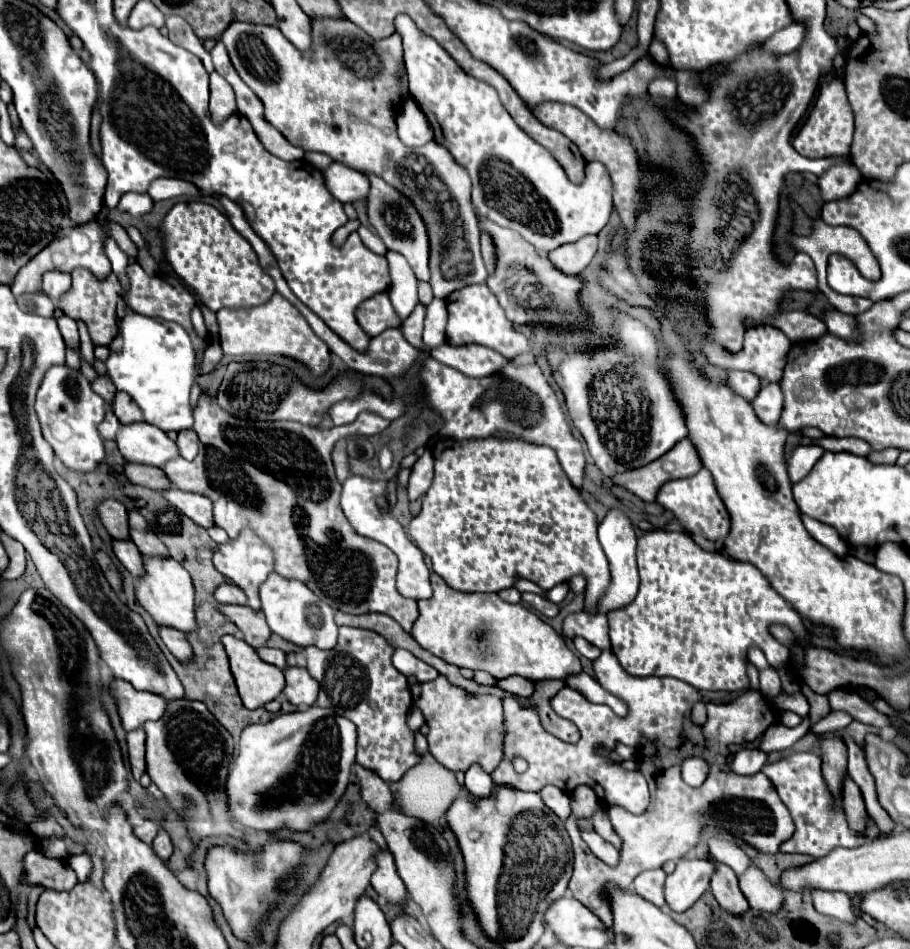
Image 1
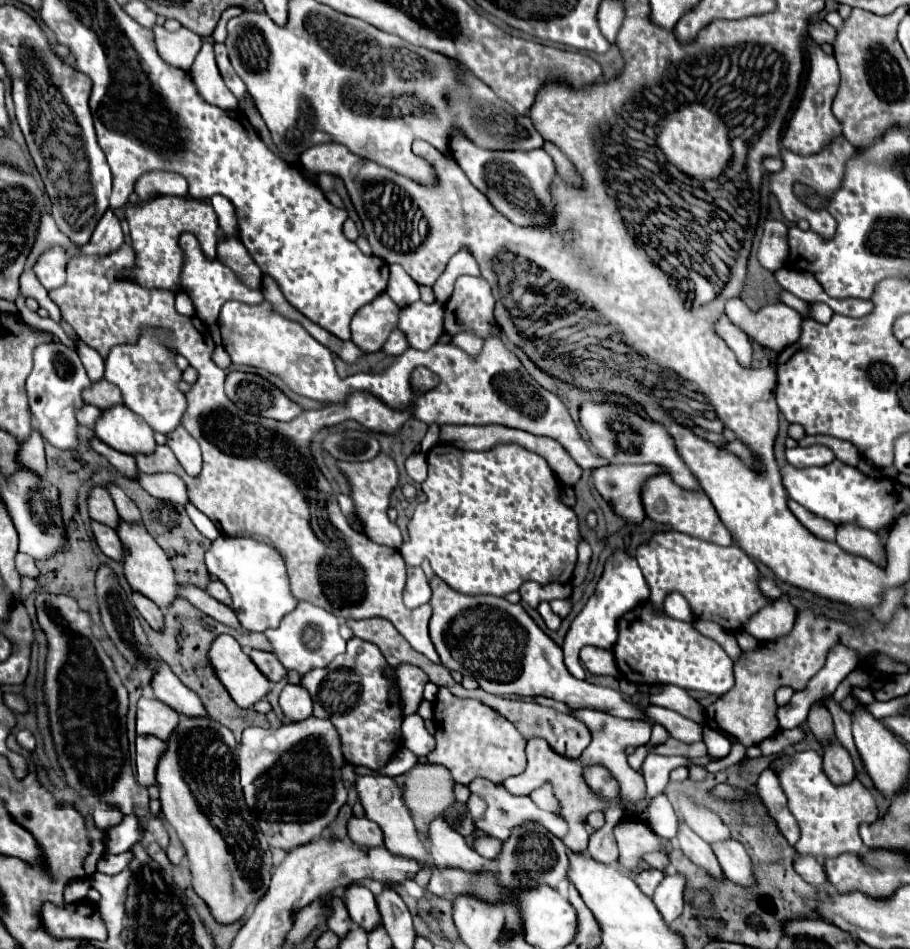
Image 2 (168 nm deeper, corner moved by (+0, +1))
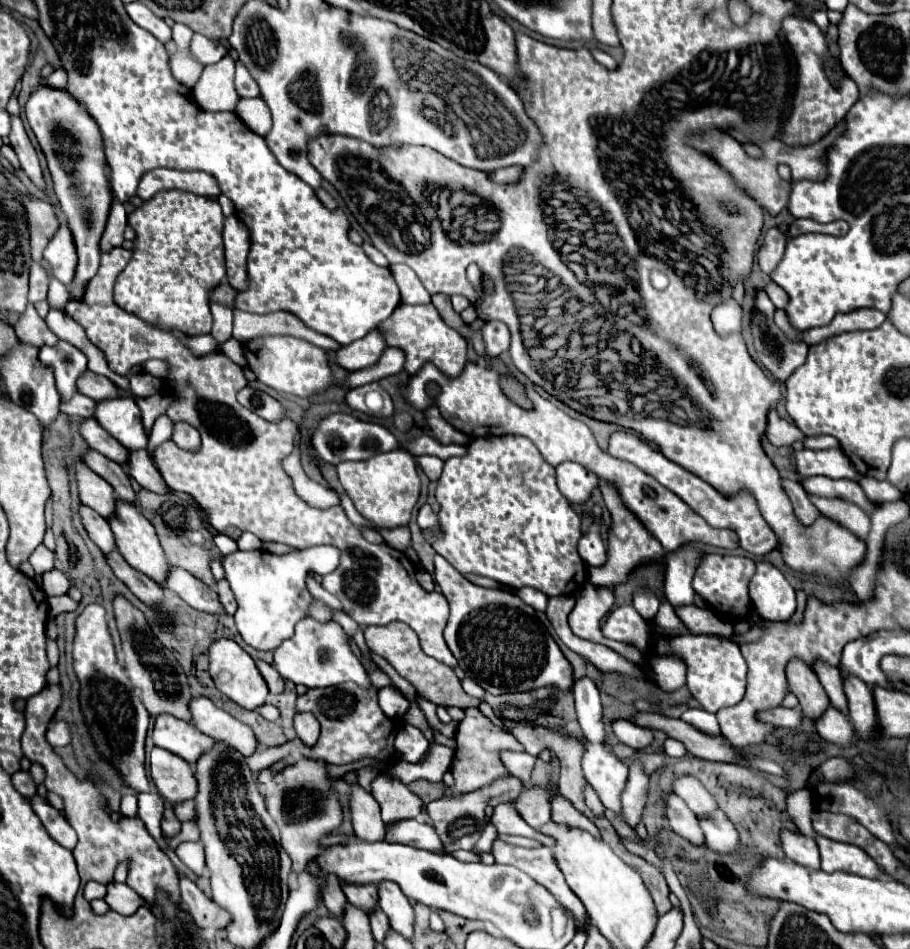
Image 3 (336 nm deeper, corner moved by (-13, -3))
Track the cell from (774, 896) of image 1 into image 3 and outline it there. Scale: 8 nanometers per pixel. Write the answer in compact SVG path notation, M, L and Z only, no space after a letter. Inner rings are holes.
M715 809L707 817L699 817L699 825L709 849L717 853L735 853L739 847L739 833L721 809Z

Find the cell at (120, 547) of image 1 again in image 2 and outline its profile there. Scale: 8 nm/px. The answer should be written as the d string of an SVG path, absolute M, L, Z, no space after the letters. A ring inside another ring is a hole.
M92 521L92 531L94 531L94 537L96 537L96 541L98 541L98 545L100 545L104 555L108 555L114 561L124 559L124 549L122 549L120 537L118 537L118 533L114 529Z

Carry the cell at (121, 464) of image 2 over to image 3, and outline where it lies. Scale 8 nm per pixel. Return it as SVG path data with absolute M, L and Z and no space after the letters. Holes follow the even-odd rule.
M85 419L85 423L79 425L79 433L81 433L83 439L87 441L87 445L93 447L95 451L103 453L105 457L109 457L111 461L115 461L115 463L119 463L119 465L125 463L129 451L127 451L117 439L113 439L113 437L97 423L97 419Z

